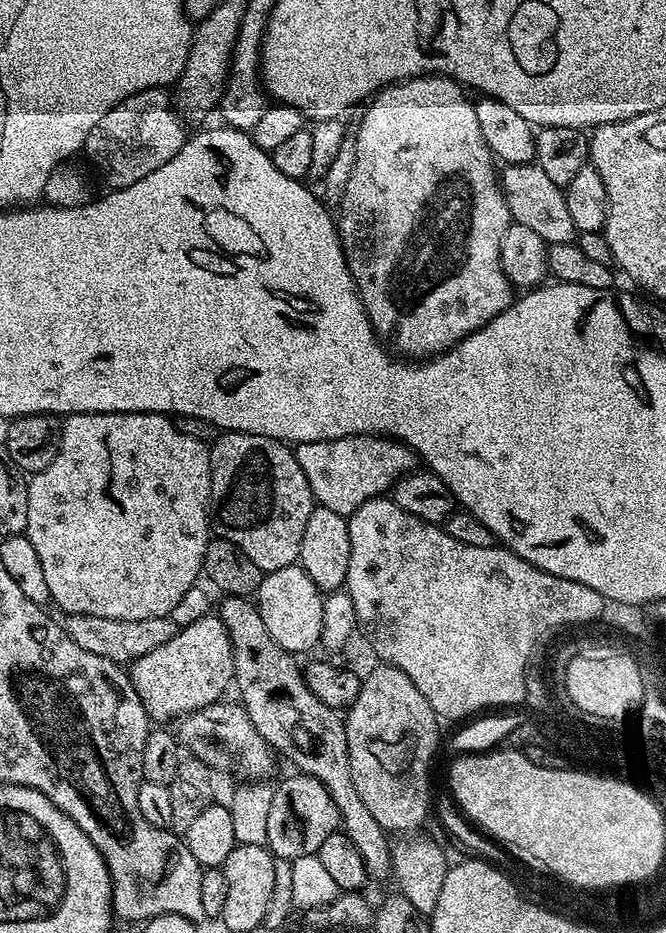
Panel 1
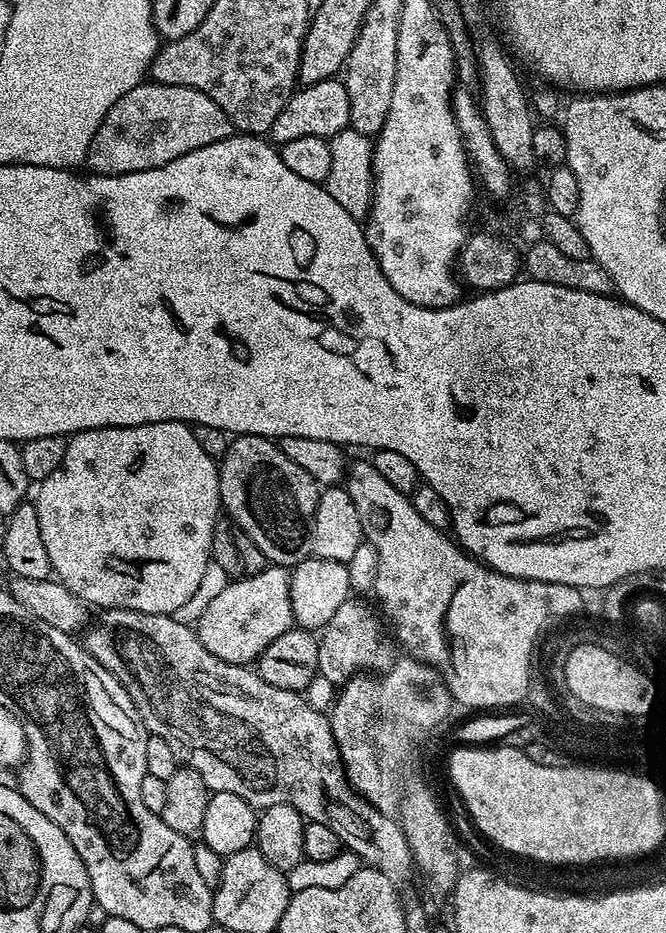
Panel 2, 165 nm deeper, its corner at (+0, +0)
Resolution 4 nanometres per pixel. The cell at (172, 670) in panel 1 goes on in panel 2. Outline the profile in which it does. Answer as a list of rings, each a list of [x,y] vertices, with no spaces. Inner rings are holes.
[[[266,566],[250,578],[231,581],[194,621],[196,637],[214,658],[245,666],[259,661],[266,646],[291,632],[293,627],[290,572],[284,566]]]

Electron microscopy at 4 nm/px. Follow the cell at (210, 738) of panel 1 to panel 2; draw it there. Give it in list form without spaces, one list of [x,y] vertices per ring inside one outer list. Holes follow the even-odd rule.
[[[109,608],[101,611],[97,616],[100,617],[98,617],[97,620],[95,617],[95,619],[87,625],[86,631],[83,633],[82,647],[84,647],[99,664],[106,666],[106,670],[110,670],[110,674],[114,674],[114,678],[118,678],[118,682],[122,682],[122,686],[126,686],[126,694],[130,694],[130,698],[134,702],[136,715],[140,723],[148,729],[151,735],[163,738],[163,740],[170,745],[170,750],[174,750],[177,761],[179,761],[183,767],[192,768],[198,774],[202,774],[202,782],[206,782],[209,793],[225,792],[226,794],[238,794],[238,798],[242,798],[257,810],[263,810],[270,806],[289,804],[299,810],[305,821],[322,822],[322,826],[330,826],[330,830],[334,830],[334,834],[338,834],[341,845],[343,845],[347,851],[353,852],[367,867],[376,868],[382,874],[393,878],[408,876],[411,872],[414,872],[412,854],[400,824],[397,823],[391,815],[381,813],[379,809],[373,806],[372,802],[364,799],[364,797],[349,784],[347,774],[344,772],[344,764],[340,760],[339,746],[336,745],[334,734],[331,732],[329,717],[325,715],[324,712],[323,714],[320,713],[314,705],[307,704],[307,702],[303,700],[305,697],[301,695],[301,693],[291,692],[278,686],[270,686],[270,682],[262,679],[259,671],[253,670],[251,667],[243,664],[222,662],[220,658],[214,658],[214,654],[210,654],[210,652],[202,646],[202,642],[196,637],[195,631],[193,631],[189,625],[178,622],[175,615],[142,614],[134,610]]]

